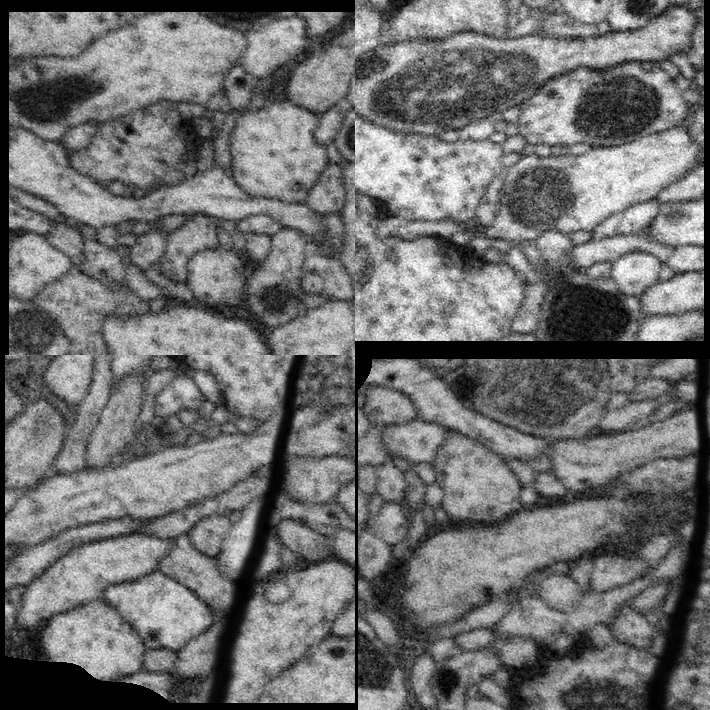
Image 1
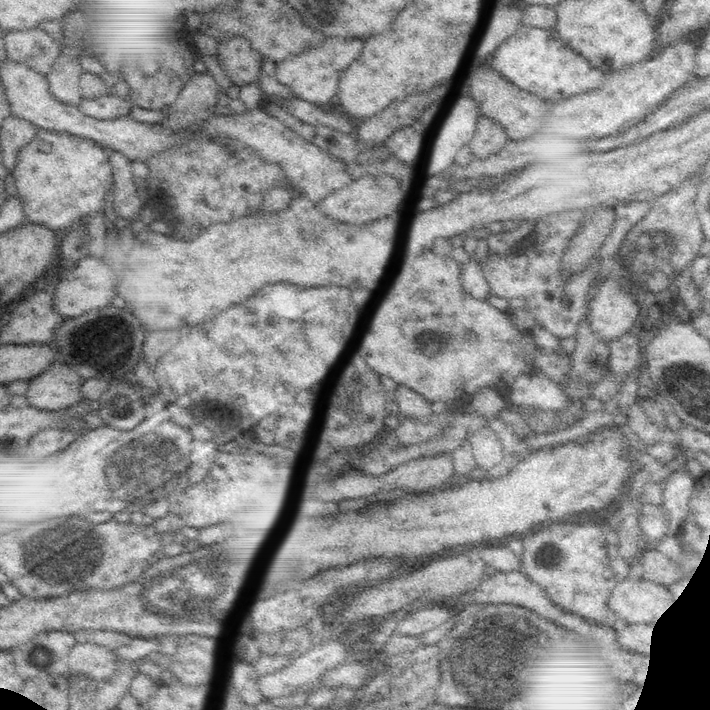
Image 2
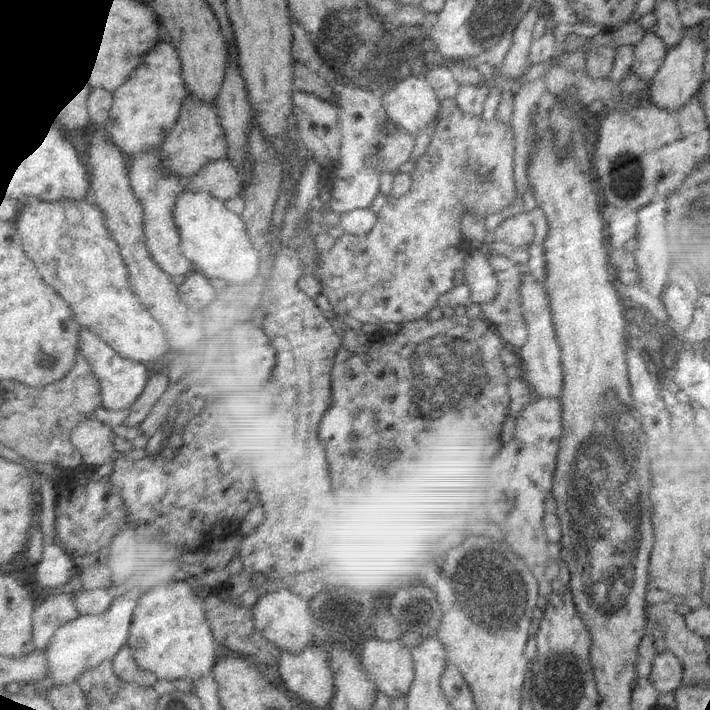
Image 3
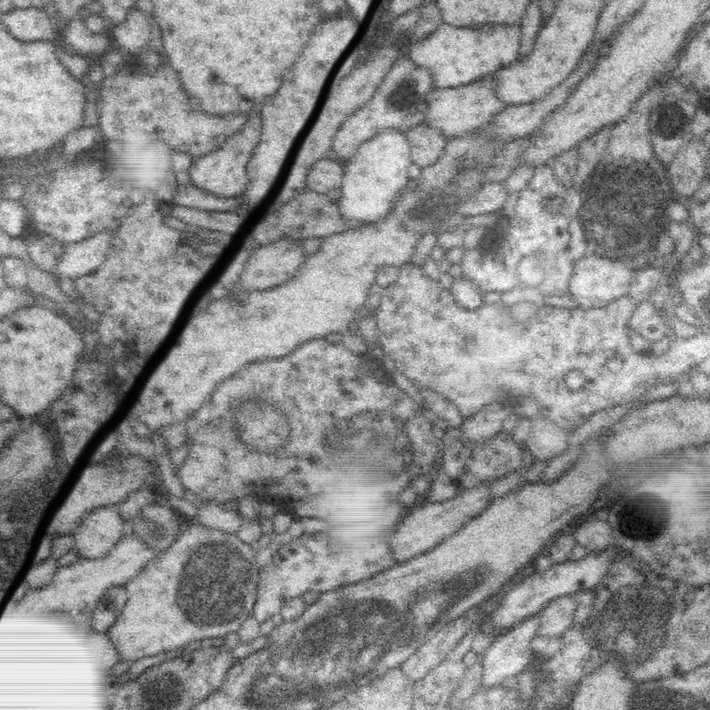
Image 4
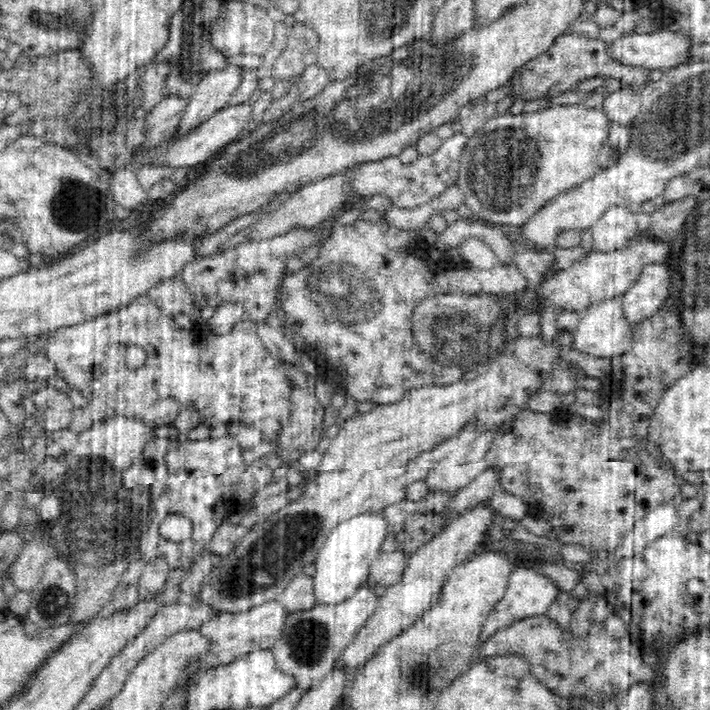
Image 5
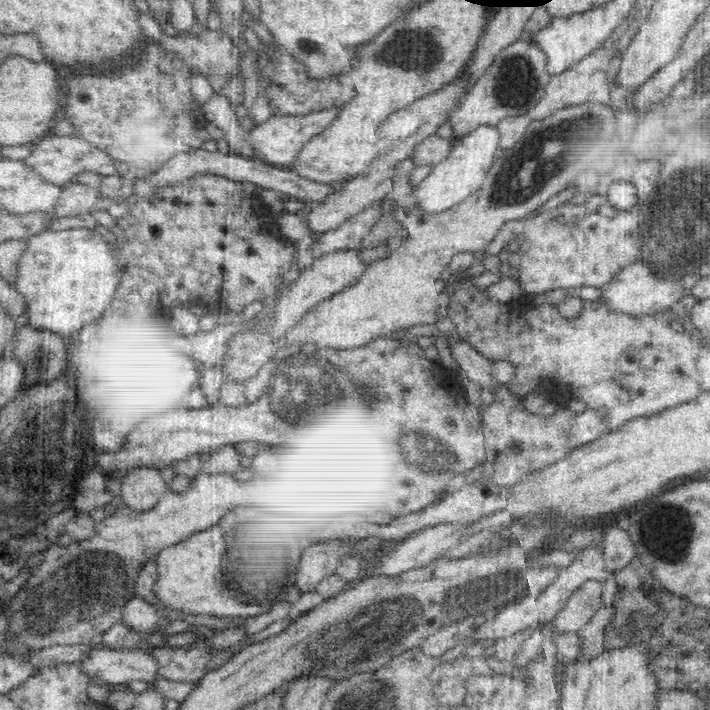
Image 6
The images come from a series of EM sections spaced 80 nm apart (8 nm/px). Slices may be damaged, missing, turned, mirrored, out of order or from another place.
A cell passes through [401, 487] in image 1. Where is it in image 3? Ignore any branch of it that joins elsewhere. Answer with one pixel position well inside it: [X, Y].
[649, 54]

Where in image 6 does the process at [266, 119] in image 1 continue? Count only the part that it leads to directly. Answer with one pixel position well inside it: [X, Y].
[66, 277]

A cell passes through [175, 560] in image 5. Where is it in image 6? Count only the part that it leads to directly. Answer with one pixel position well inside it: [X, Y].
[586, 244]

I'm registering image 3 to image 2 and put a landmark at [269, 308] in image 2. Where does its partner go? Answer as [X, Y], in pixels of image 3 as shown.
[341, 438]

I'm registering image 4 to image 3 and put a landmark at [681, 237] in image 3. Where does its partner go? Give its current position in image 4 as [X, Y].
[615, 590]

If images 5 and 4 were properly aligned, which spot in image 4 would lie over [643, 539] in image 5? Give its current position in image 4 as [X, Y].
[101, 234]

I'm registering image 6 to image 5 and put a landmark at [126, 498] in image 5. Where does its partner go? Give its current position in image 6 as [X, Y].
[669, 228]

